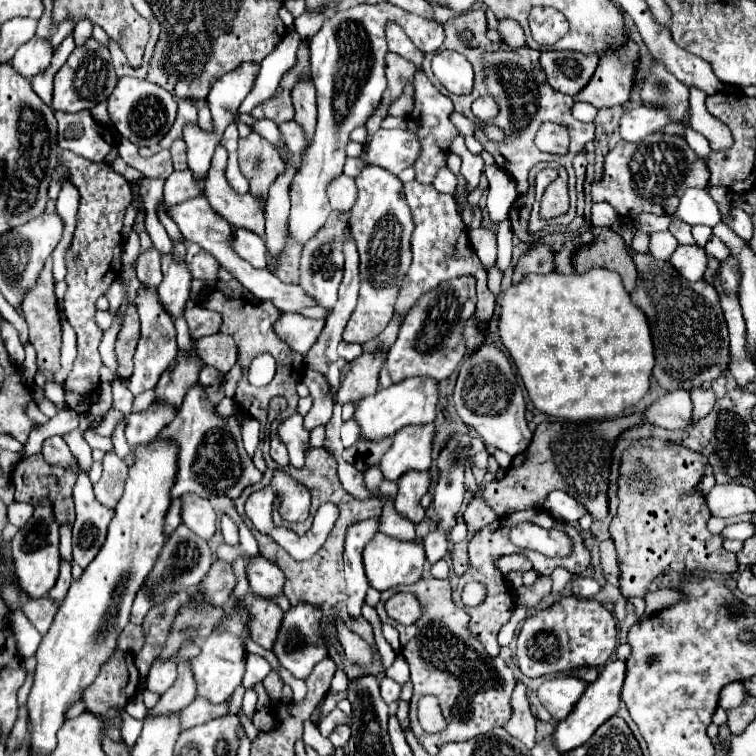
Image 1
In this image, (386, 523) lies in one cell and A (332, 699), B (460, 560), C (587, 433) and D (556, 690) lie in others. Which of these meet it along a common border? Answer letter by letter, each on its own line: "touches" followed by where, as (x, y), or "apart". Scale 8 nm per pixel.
A: apart
B: apart
C: apart
D: apart

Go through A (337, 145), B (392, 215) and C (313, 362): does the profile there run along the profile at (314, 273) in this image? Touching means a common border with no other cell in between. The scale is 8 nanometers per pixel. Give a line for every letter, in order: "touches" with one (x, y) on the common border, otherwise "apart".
A: touches (318, 229)
B: touches (348, 222)
C: touches (342, 273)

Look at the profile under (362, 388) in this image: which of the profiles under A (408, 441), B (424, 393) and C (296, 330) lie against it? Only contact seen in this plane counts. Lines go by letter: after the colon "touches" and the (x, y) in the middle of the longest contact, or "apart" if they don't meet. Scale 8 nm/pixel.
A: apart
B: touches (367, 396)
C: apart

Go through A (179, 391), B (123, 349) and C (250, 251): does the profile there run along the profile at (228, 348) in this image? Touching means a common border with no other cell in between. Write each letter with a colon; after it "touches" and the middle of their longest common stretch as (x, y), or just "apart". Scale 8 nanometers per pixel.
A: touches (197, 356)
B: apart
C: apart

